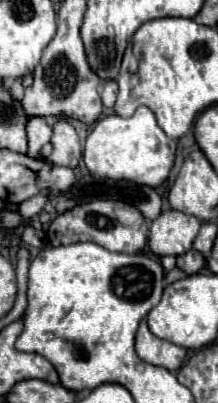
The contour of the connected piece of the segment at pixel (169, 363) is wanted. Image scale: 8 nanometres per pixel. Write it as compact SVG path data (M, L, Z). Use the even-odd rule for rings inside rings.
M143 320L139 324L139 332L135 338L135 348L137 348L137 356L153 366L161 366L167 368L169 372L177 372L187 356L187 350L171 344L167 340L157 338L155 334L151 334L151 330L147 328L147 322Z

